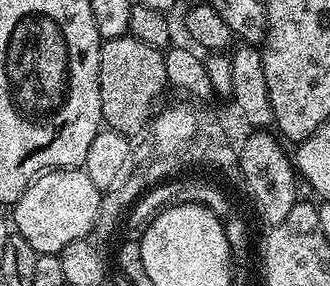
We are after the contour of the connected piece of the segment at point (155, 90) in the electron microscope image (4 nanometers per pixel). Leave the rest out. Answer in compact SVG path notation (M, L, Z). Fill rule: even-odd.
M128 36L109 38L99 48L99 91L103 121L110 129L136 136L148 129L155 101L168 89L164 51Z

